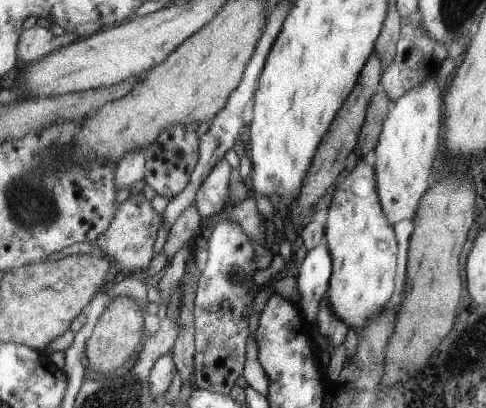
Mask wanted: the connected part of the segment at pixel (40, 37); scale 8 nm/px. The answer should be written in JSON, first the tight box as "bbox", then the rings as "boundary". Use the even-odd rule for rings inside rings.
{"bbox":[16,23,79,65],"boundary":[[[37,23],[22,31],[21,35],[17,37],[16,59],[28,65],[60,48],[61,45],[67,45],[79,38],[79,35],[67,32],[64,32],[61,37],[55,36],[49,29]]]}

